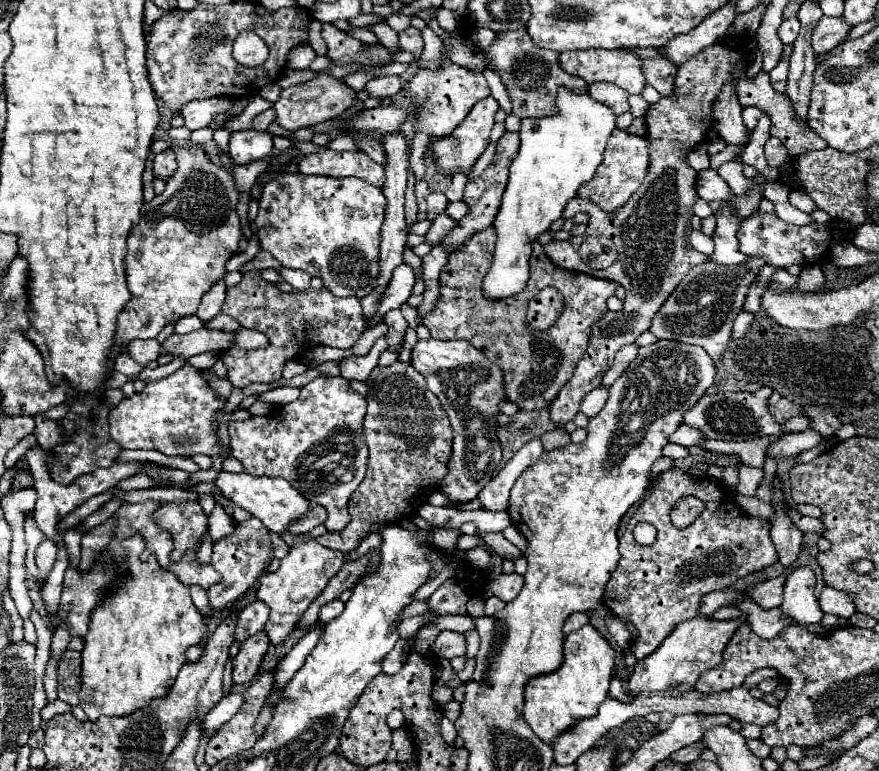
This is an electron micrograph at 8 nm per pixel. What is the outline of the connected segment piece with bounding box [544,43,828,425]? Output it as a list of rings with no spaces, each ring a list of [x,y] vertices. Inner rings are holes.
[[[714,43],[702,51],[698,51],[690,61],[678,67],[674,79],[674,91],[666,97],[660,97],[658,103],[652,103],[644,121],[648,127],[650,139],[650,169],[640,185],[640,189],[630,197],[624,209],[612,217],[606,217],[602,209],[598,209],[590,201],[582,201],[578,197],[570,199],[563,212],[563,218],[572,218],[577,213],[588,213],[588,229],[584,237],[604,236],[612,237],[618,259],[608,269],[590,269],[578,255],[580,243],[584,237],[574,237],[568,241],[550,241],[544,245],[544,253],[562,269],[586,273],[601,279],[613,280],[626,290],[622,311],[608,311],[604,313],[590,329],[590,341],[584,357],[578,361],[574,377],[562,387],[558,397],[550,403],[550,419],[556,425],[564,425],[574,419],[580,411],[580,403],[586,393],[600,387],[602,375],[610,369],[616,351],[624,345],[634,343],[644,331],[648,331],[654,313],[662,307],[666,297],[676,289],[676,285],[686,277],[686,273],[708,261],[706,255],[696,251],[690,245],[690,217],[692,207],[698,199],[696,193],[696,171],[686,163],[688,153],[706,139],[706,131],[712,127],[712,107],[722,91],[724,83],[730,83],[738,95],[742,107],[756,105],[760,111],[772,117],[770,135],[778,137],[788,147],[788,159],[780,167],[780,173],[790,171],[790,163],[794,155],[804,153],[806,149],[826,149],[828,143],[814,133],[806,121],[796,119],[794,105],[786,93],[774,91],[770,85],[770,77],[766,71],[760,71],[756,77],[748,77],[746,69],[738,73],[738,67],[746,61],[746,45],[728,45],[728,43]]]

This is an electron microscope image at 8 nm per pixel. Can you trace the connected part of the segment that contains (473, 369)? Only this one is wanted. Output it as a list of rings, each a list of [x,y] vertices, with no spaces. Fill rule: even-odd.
[[[418,339],[412,349],[410,365],[426,377],[428,389],[440,399],[444,405],[444,411],[448,413],[448,419],[454,429],[454,447],[450,457],[450,473],[440,481],[440,491],[444,491],[450,497],[452,505],[466,503],[478,495],[478,491],[492,479],[494,471],[500,465],[502,449],[496,441],[496,413],[500,413],[498,403],[504,401],[504,387],[502,387],[502,371],[490,363],[478,349],[474,349],[466,341],[438,341],[438,339]]]

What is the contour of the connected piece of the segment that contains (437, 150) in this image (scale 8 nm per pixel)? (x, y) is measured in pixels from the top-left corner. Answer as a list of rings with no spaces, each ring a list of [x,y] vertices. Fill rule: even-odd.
[[[486,97],[480,99],[474,107],[472,113],[468,113],[466,121],[462,121],[460,129],[456,129],[450,137],[442,139],[442,141],[432,141],[432,155],[438,159],[438,165],[446,171],[446,173],[456,173],[456,169],[462,169],[466,173],[470,173],[470,167],[474,165],[474,161],[482,155],[482,151],[488,147],[488,139],[490,139],[490,131],[494,127],[494,115],[498,111],[498,101],[494,97]]]

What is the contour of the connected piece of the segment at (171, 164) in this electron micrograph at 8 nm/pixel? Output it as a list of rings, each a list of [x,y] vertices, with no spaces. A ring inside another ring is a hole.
[[[166,149],[162,153],[158,153],[154,157],[154,175],[156,177],[162,177],[162,179],[168,179],[172,177],[176,169],[176,155],[174,155],[174,149]]]

